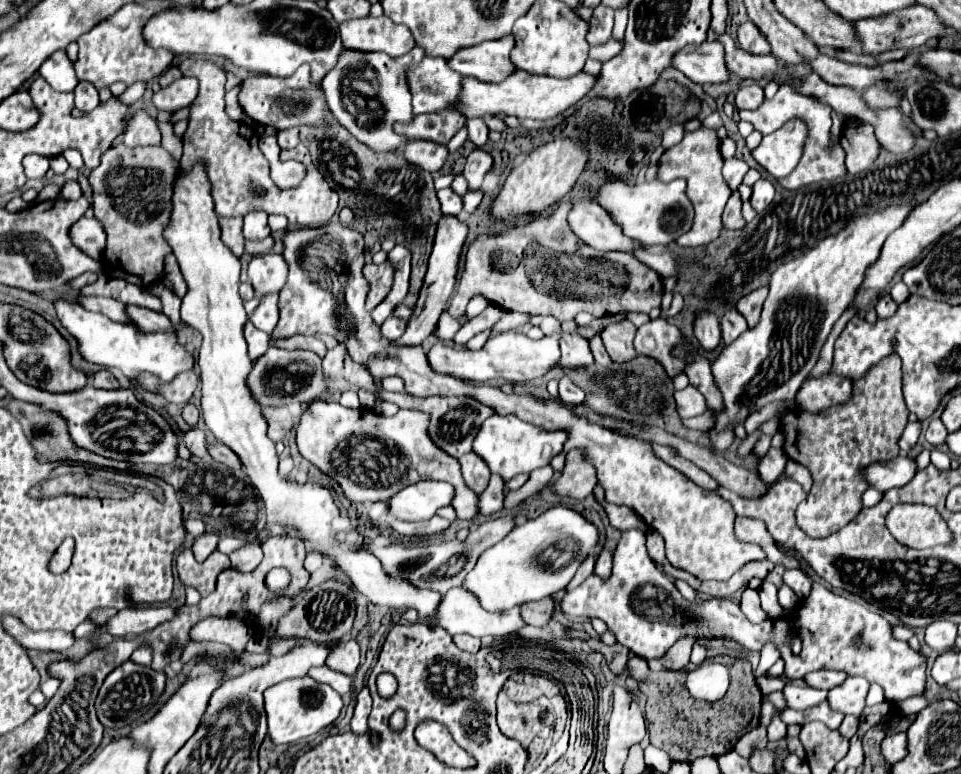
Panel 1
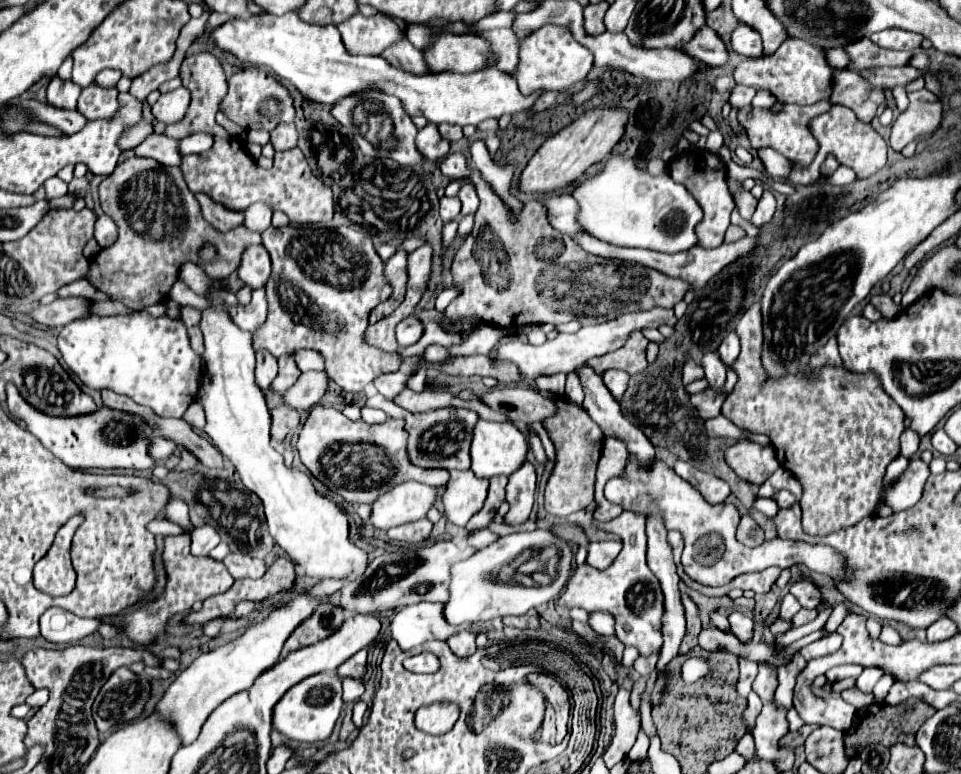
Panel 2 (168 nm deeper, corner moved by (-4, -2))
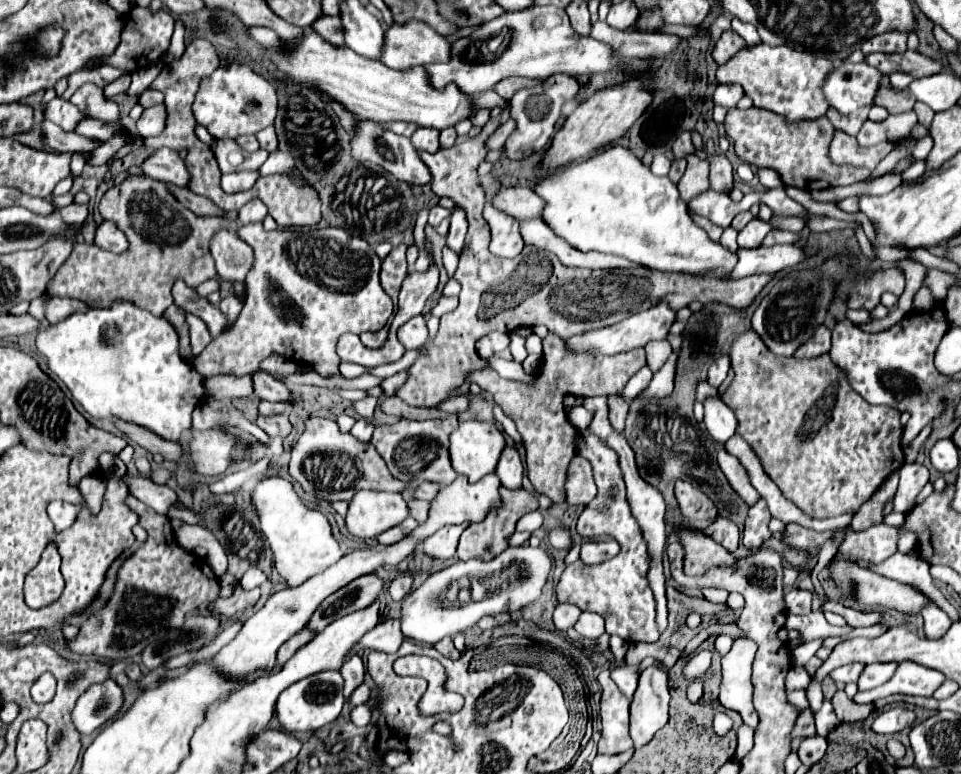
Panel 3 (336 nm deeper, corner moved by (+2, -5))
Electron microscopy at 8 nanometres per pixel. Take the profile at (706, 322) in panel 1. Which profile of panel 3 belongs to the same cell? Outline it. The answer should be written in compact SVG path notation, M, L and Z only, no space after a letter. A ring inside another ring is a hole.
M719 395L707 397L703 405L705 405L705 419L703 421L705 421L709 435L717 443L725 443L729 437L733 437L735 427L737 427L737 419L735 419L731 407L725 405Z

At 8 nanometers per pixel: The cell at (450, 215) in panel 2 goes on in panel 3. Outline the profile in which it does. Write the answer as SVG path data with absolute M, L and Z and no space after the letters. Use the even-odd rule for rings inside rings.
M435 205L435 207L431 207L431 213L429 213L429 225L431 227L437 227L443 219L447 219L451 213L449 213L449 209L445 209L445 207L441 207L441 205Z

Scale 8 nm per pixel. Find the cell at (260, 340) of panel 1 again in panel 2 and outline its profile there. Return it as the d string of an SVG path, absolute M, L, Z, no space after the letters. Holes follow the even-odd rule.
M257 352L257 362L255 362L255 384L261 390L271 388L273 378L277 376L277 360L269 352Z

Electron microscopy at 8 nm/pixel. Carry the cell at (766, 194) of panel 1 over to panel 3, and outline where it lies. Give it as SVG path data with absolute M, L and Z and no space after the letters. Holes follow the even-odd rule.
M753 217L743 231L739 231L739 237L737 237L737 243L739 247L745 247L745 249L753 249L753 247L759 247L763 237L769 233L769 223Z

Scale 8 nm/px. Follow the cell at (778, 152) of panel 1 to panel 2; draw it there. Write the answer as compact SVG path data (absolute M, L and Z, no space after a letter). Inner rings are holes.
M833 106L827 114L821 114L817 118L811 120L811 132L819 142L819 152L815 156L815 160L811 162L809 168L801 168L797 164L793 164L791 176L789 180L793 184L803 184L803 186L815 186L819 180L819 168L825 162L825 158L829 154L833 154L837 158L839 164L849 166L851 170L855 170L857 178L867 178L871 174L875 174L877 170L881 170L887 164L887 144L885 140L877 134L877 130L873 130L871 124L863 124L857 120L857 116L853 114L853 110L847 110L845 106Z

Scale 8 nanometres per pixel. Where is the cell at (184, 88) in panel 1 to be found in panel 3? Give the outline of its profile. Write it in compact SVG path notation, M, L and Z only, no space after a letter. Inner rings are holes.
M153 105L143 111L141 119L137 121L137 133L141 137L153 137L159 135L165 129L167 121L167 109L165 105Z

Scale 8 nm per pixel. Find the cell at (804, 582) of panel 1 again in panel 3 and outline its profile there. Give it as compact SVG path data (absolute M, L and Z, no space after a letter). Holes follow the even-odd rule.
M791 589L787 595L785 595L785 603L787 603L787 611L789 613L795 613L795 615L807 615L811 613L811 599L813 599L813 593L807 591L807 589Z

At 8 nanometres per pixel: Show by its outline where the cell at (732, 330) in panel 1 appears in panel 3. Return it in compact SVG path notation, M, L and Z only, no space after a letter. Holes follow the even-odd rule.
M721 355L713 361L713 365L709 367L709 373L707 373L707 381L715 387L719 387L723 383L723 379L727 377L731 369L731 361L729 361L729 355Z

